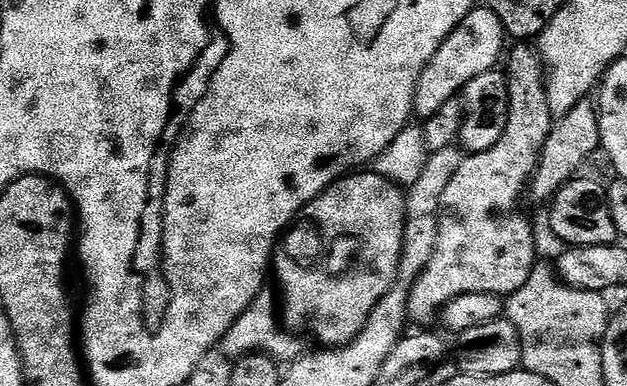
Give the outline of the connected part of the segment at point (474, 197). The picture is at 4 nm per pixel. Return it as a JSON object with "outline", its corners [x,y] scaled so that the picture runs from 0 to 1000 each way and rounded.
{"outline":[[[828,114],[815,140],[815,298],[805,332],[805,352],[766,399],[745,399],[735,435],[729,435],[722,466],[716,466],[716,487],[710,487],[710,508],[703,508],[700,541],[700,598],[697,601],[697,642],[691,642],[691,663],[675,697],[649,764],[649,808],[657,837],[681,834],[695,821],[716,777],[729,777],[729,767],[742,767],[754,756],[774,756],[813,767],[823,762],[845,725],[856,687],[853,671],[853,596],[847,575],[821,541],[828,534],[828,510],[842,500],[844,484],[860,438],[866,391],[879,360],[882,288],[872,256],[872,215],[866,153],[845,117]]]}

